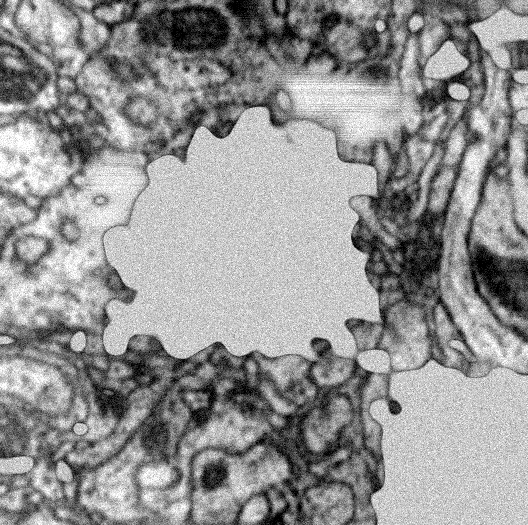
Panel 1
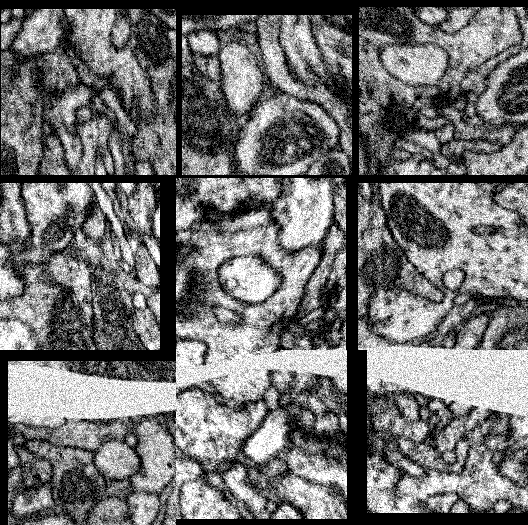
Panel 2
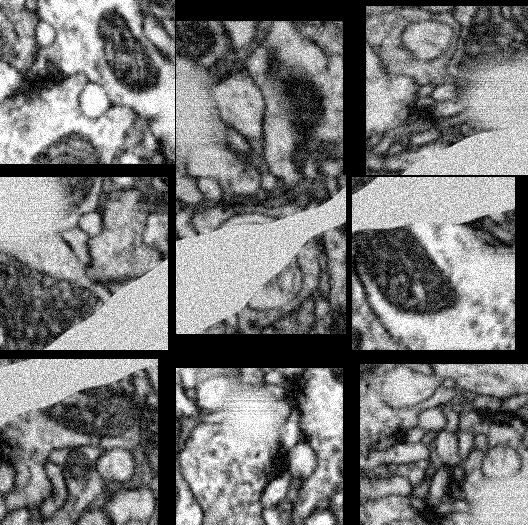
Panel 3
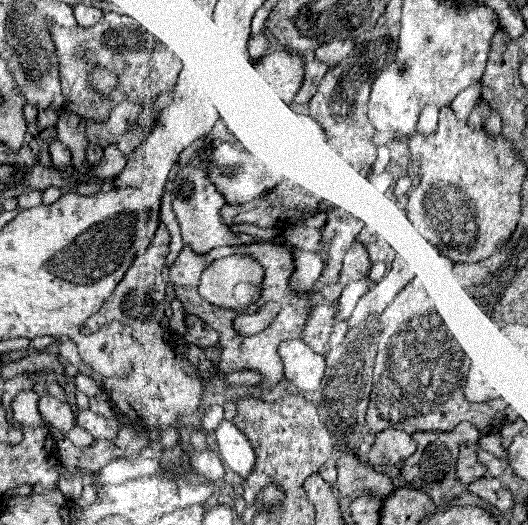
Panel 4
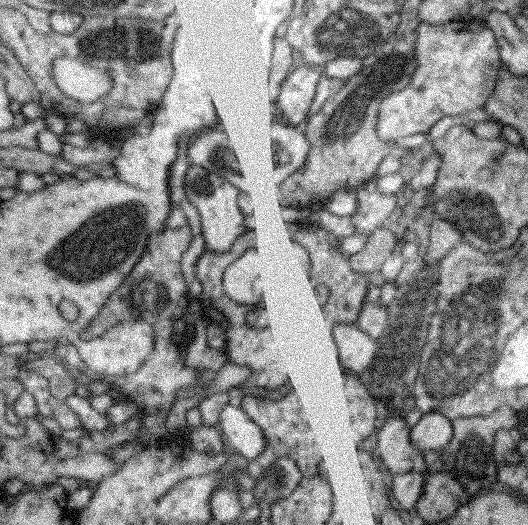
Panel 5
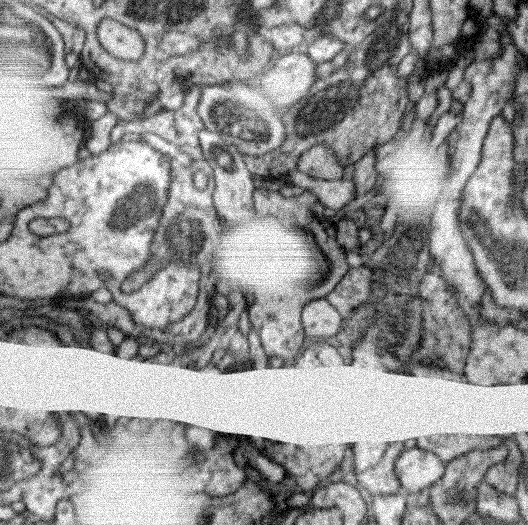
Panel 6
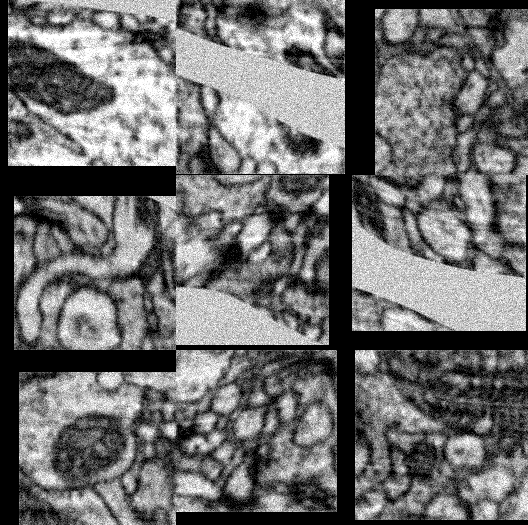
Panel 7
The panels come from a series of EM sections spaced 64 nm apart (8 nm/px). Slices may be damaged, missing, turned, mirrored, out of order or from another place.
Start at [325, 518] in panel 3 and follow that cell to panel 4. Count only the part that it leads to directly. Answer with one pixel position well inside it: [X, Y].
[218, 522]

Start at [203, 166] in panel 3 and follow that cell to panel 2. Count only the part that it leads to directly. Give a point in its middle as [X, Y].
[285, 134]

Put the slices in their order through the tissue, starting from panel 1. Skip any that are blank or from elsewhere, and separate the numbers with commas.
1, 6, 2, 5, 4, 7, 3

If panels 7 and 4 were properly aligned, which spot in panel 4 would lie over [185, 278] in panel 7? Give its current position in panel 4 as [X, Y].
[127, 160]

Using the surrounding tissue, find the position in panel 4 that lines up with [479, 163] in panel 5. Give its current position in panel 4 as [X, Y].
[462, 164]

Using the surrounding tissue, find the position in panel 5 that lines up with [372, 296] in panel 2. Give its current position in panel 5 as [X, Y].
[157, 317]

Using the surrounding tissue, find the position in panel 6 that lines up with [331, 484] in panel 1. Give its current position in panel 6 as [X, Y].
[324, 512]

